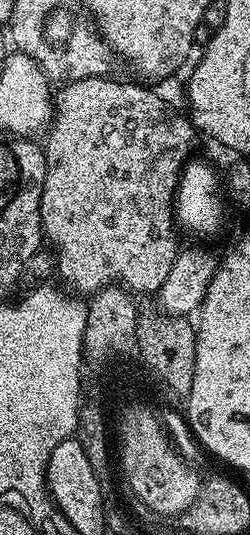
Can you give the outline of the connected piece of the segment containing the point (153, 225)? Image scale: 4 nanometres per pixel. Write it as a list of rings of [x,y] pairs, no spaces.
[[[104,75],[85,77],[82,80],[70,80],[62,87],[65,88],[62,92],[58,91],[56,93],[55,123],[48,133],[48,136],[50,135],[49,141],[44,141],[43,144],[45,150],[45,177],[43,178],[43,198],[41,199],[41,227],[44,239],[48,243],[50,240],[55,247],[61,248],[61,254],[59,253],[59,259],[56,261],[56,271],[59,273],[60,278],[62,276],[70,284],[68,287],[74,293],[92,294],[98,292],[100,288],[108,288],[120,281],[130,293],[149,292],[149,294],[156,294],[163,286],[163,281],[167,279],[167,274],[171,271],[171,266],[175,262],[179,251],[179,243],[177,244],[179,225],[175,219],[174,201],[181,172],[194,155],[193,136],[195,137],[195,125],[188,115],[180,116],[179,113],[173,112],[172,106],[159,93],[152,92],[149,89],[152,87],[141,82],[124,84],[121,80],[111,79],[108,75]]]

